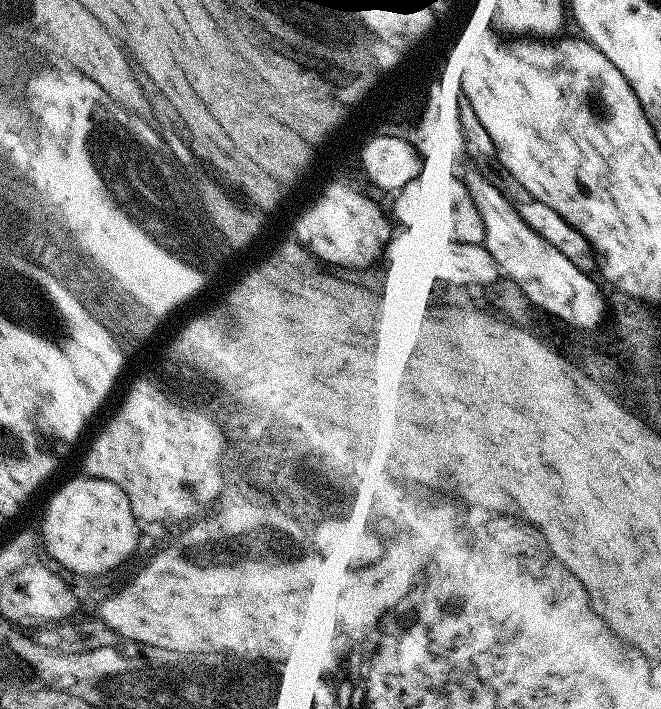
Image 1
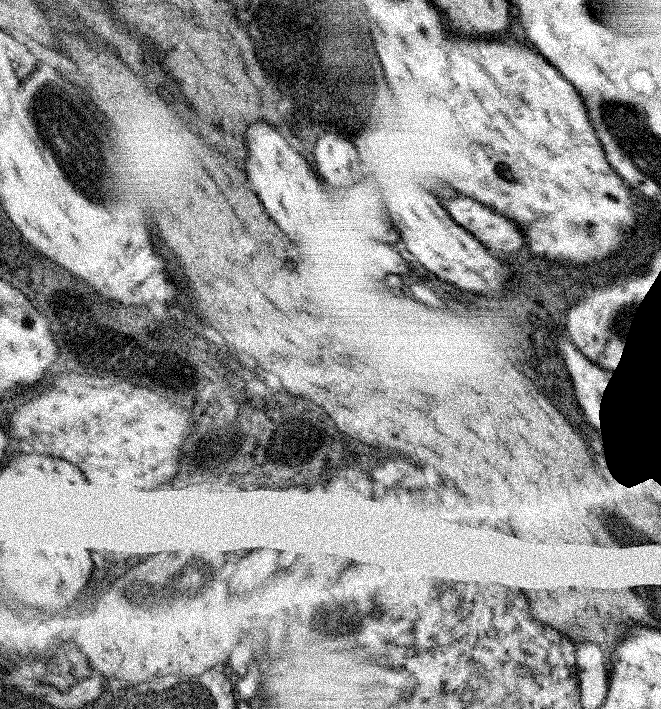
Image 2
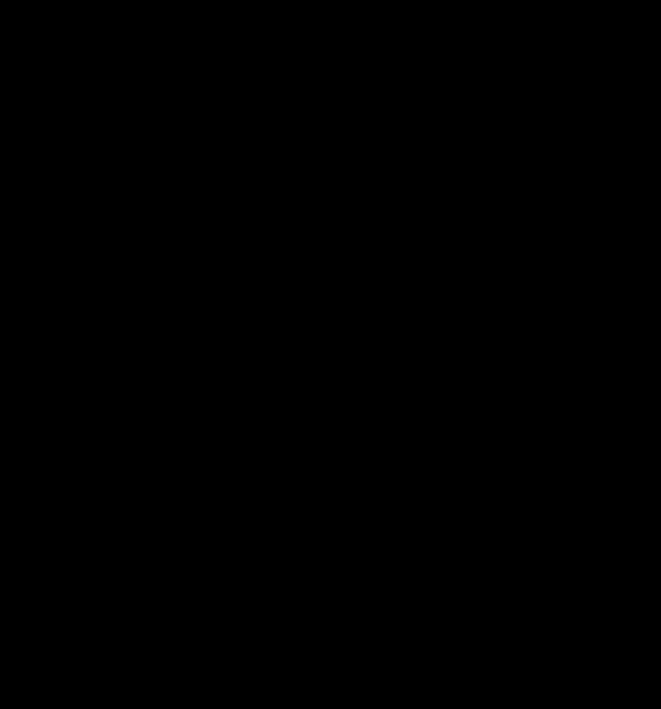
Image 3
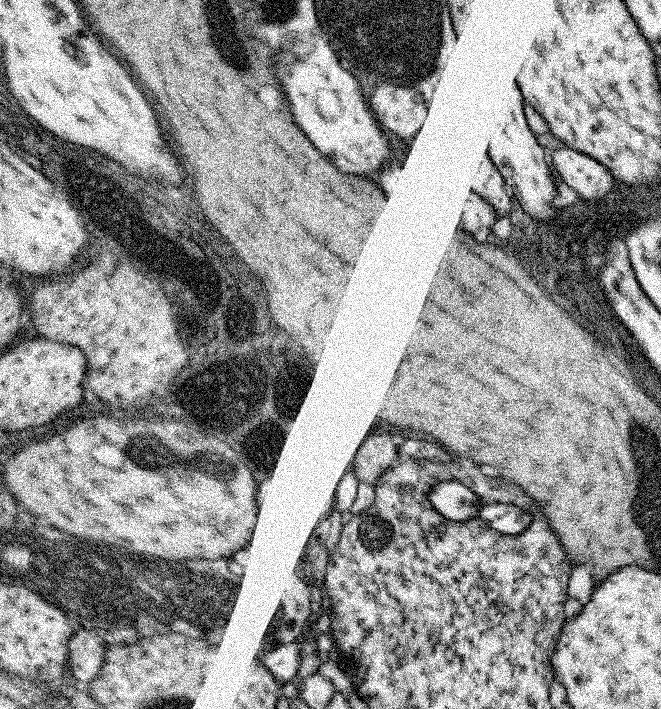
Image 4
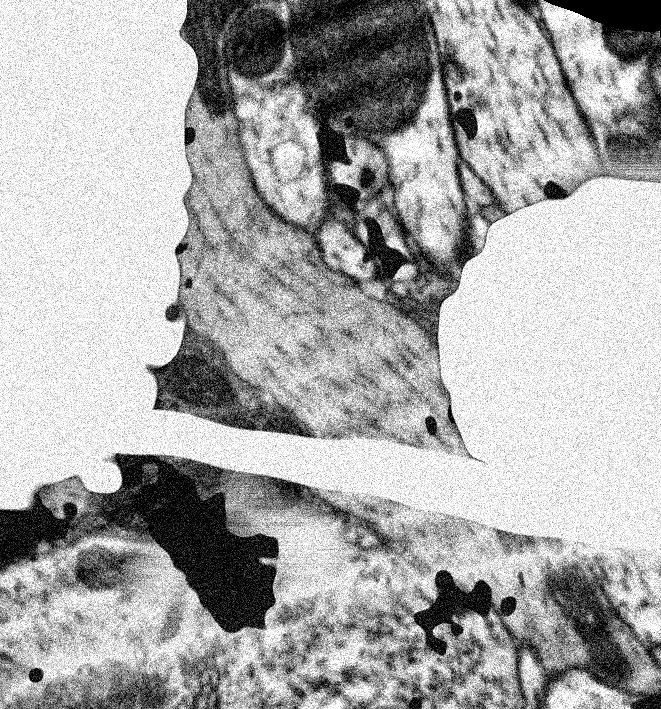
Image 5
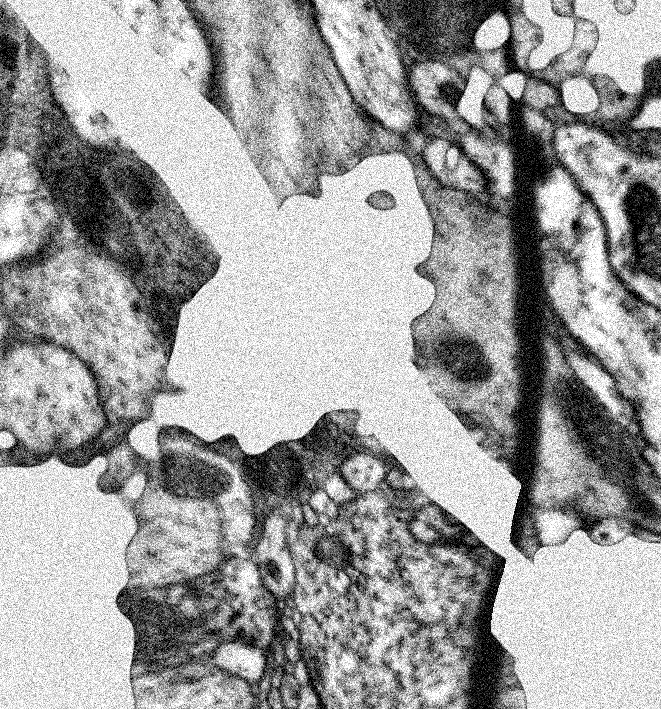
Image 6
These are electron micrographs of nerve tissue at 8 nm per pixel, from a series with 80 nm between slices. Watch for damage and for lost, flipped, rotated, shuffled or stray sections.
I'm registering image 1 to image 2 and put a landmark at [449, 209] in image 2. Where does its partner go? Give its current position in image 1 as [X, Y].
[527, 213]

